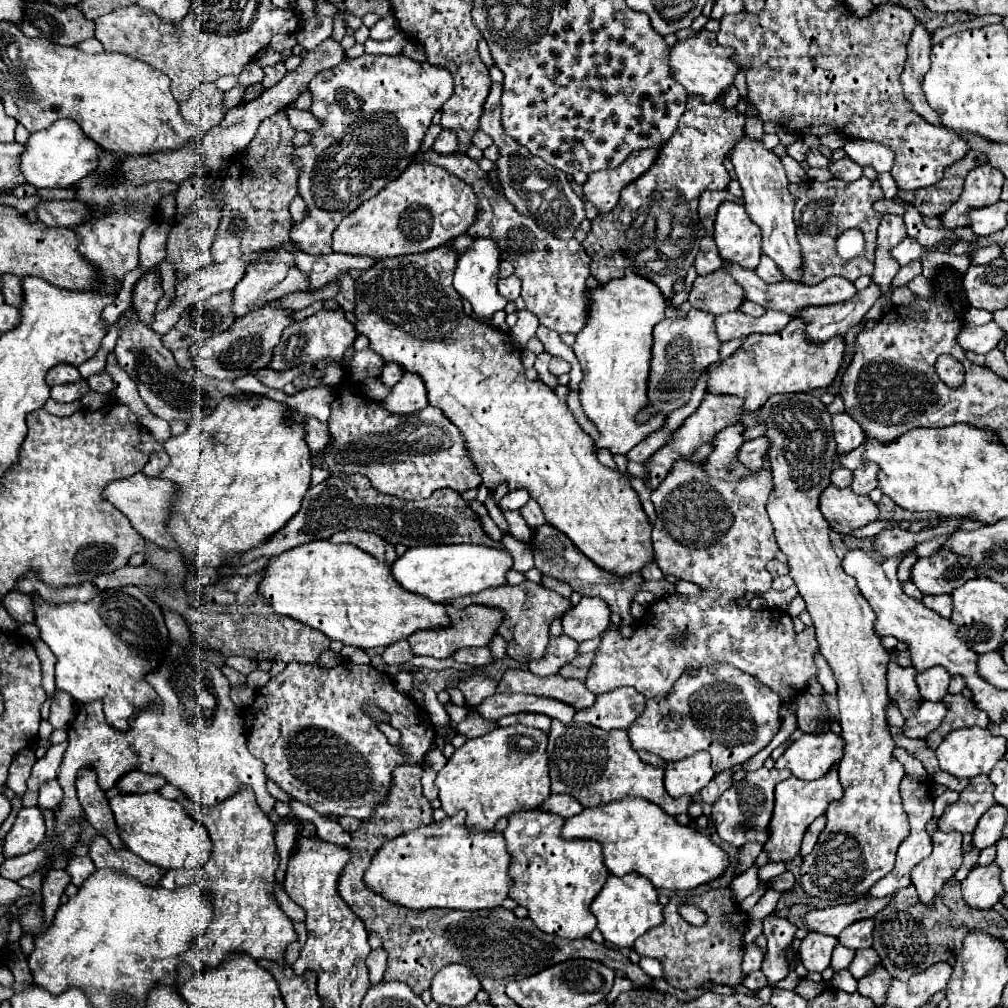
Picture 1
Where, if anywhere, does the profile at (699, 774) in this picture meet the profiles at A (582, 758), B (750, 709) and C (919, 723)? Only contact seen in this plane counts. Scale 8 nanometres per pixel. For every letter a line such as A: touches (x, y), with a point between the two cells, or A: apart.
A: touches (667, 790)
B: touches (694, 753)
C: apart

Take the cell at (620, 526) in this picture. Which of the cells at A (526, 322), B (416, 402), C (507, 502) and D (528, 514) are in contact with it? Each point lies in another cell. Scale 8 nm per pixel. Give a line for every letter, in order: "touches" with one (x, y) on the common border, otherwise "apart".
A: touches (514, 341)
B: touches (423, 383)
C: touches (523, 489)
D: touches (540, 508)

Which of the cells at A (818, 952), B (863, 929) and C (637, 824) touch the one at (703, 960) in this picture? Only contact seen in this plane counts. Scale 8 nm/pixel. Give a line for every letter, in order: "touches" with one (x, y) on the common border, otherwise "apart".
A: apart
B: apart
C: touches (677, 891)

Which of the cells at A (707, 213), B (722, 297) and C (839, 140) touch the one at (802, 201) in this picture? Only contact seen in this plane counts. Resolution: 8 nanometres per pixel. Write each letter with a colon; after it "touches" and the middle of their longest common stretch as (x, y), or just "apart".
A: apart
B: apart
C: apart

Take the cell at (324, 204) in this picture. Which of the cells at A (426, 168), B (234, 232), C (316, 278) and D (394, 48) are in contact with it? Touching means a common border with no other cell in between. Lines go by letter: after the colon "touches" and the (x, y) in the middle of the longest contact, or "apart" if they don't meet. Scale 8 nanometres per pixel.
A: touches (366, 201)
B: touches (296, 169)
C: touches (313, 255)
D: touches (383, 55)

